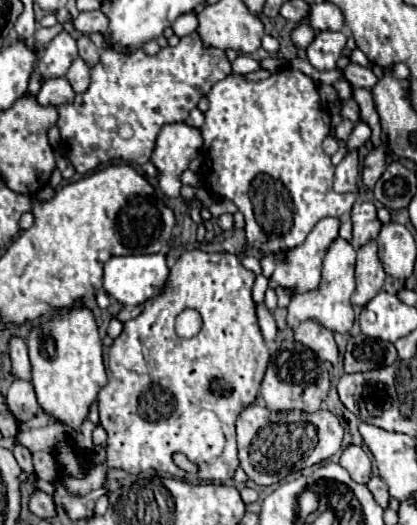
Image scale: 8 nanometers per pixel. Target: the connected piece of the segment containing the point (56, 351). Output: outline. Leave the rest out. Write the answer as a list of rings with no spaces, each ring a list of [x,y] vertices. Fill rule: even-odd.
[[[77,305],[67,315],[37,325],[29,333],[29,357],[33,365],[33,387],[37,403],[53,421],[79,429],[89,407],[97,399],[97,393],[107,385],[107,373],[103,365],[103,345],[97,333],[95,319],[91,311],[83,305]]]

